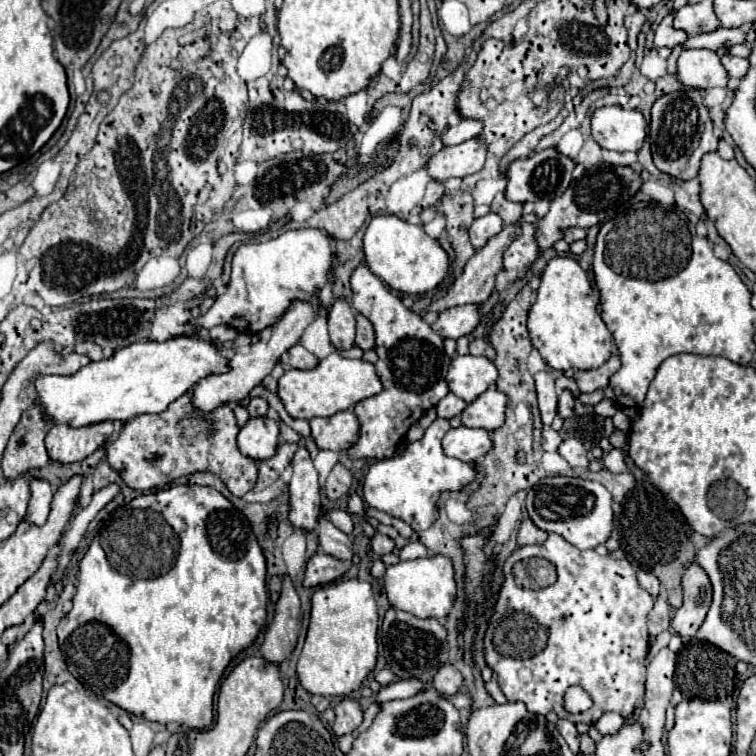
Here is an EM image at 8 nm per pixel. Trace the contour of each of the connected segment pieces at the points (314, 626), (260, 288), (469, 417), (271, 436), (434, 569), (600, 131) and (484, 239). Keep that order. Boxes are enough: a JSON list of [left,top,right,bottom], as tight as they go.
[[296,579,378,699],[194,229,332,333],[460,387,510,433],[238,417,280,461],[384,555,458,619],[592,105,646,151],[468,213,504,249]]

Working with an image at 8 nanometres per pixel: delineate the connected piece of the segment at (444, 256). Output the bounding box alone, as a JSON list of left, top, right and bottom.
[364,215,448,295]

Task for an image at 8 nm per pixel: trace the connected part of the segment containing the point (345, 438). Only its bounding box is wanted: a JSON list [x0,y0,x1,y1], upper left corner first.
[310,411,360,451]

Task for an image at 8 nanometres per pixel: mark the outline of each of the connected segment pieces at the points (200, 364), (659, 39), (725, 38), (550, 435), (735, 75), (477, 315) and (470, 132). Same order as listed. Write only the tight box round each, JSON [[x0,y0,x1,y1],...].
[[36,335,230,427],[654,15,688,49],[684,27,746,49],[542,427,562,451],[722,55,748,79],[432,305,482,339],[442,119,482,145]]

